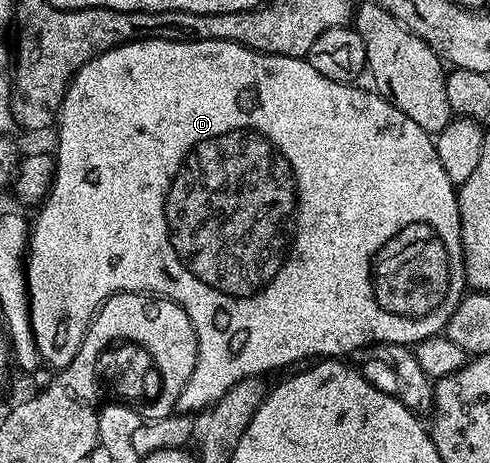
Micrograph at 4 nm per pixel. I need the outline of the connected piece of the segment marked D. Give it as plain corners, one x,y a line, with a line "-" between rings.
130,40
126,44
116,46
112,50
102,52
96,58
92,58
80,71
70,79
66,87
66,93
62,99
62,109
58,111
56,121
56,133
58,132
58,152
54,162
54,181
49,194
37,209
38,217
32,220
30,229
30,243
28,255
24,260
24,275
26,277
25,295
30,298
30,321
32,322
32,334
36,338
36,350
43,365
51,364
54,370
61,370
76,358
78,347
82,339
86,337
86,331
90,328
90,321
98,313
98,305
104,303
110,296
118,292
144,292
161,296
172,302
176,302
188,314
192,326
196,330
198,339
198,357
196,366
178,395
177,411
182,414
198,414
209,409
236,382
240,382
249,376
265,377
266,372
274,372
277,368
286,368
297,360
309,361
311,358
346,358
349,352
357,348
365,349
367,346
380,344
404,344
413,346
424,338
445,333
448,318
452,318
452,310
460,303
463,296
467,295
466,267
462,257
462,227
460,226
460,210
458,209
458,194
456,185
450,181
448,174
444,174
444,166
440,166
438,152
434,148
434,140
431,133
426,132
408,114
400,114
396,106
389,104
382,96
373,90
365,92
362,88
354,88
353,83
341,84
332,78
324,78
320,70
311,66
309,59
300,56
274,56
271,52
254,52
243,44
228,42
227,40
167,40
165,42
151,43
148,40

